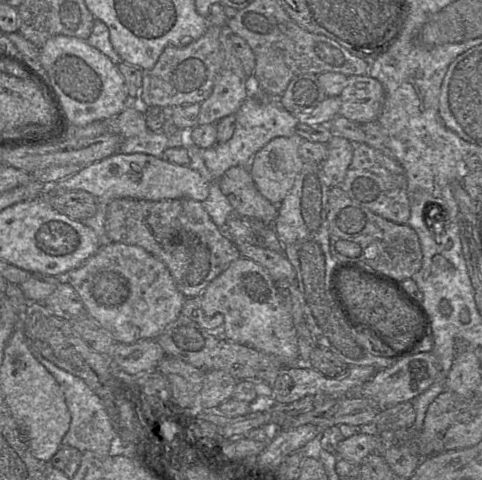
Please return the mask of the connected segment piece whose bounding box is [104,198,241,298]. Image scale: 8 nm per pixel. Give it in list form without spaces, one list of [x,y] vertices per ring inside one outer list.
[[[132,198],[110,200],[106,210],[105,231],[111,243],[135,245],[161,260],[169,270],[176,288],[186,298],[200,296],[206,287],[233,261],[241,257],[237,246],[219,229],[202,202],[190,198],[146,201]]]

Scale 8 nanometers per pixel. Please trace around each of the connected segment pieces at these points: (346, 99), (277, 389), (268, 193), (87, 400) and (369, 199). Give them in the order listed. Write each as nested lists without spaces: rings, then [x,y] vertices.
[[[368,75],[348,76],[340,99],[340,116],[357,124],[374,122],[382,110],[384,89],[378,80]]]
[[[296,363],[286,365],[281,369],[266,369],[255,377],[269,385],[272,390],[272,400],[275,403],[290,404],[316,394],[344,394],[351,388],[364,384],[377,370],[374,366],[349,365],[339,376],[328,377],[312,368],[308,363]]]
[[[275,137],[254,155],[249,172],[260,193],[279,205],[291,190],[303,162],[292,137]]]
[[[30,342],[29,349],[34,358],[54,377],[64,395],[71,421],[69,429],[62,440],[62,446],[73,447],[80,452],[91,451],[101,457],[109,456],[111,445],[117,438],[117,434],[101,399],[81,378],[48,361]]]
[[[366,143],[354,144],[352,160],[340,187],[352,200],[375,214],[398,224],[408,223],[410,204],[405,170],[397,161]]]

